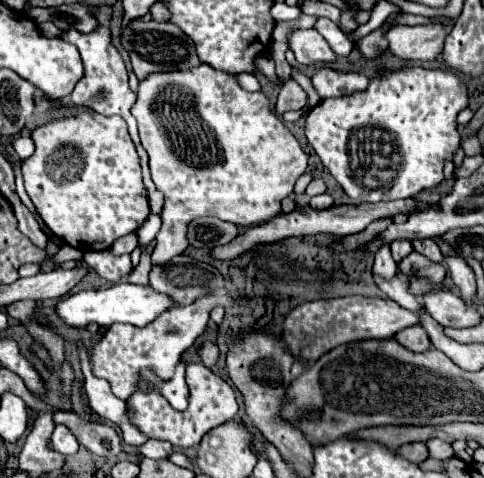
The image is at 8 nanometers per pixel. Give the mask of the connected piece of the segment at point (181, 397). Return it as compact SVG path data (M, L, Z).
M183 361L177 365L175 377L171 381L161 383L161 379L157 379L157 375L153 375L151 371L143 371L143 377L145 377L147 383L151 383L153 387L157 387L157 391L171 403L171 407L175 411L185 411L187 409L189 391L185 387L185 363Z

